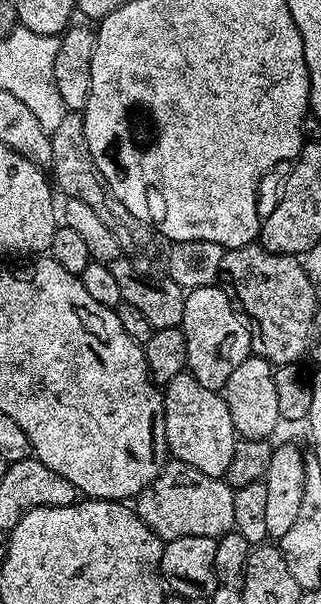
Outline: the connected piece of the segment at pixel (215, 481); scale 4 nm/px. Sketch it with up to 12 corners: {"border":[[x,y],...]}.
{"border":[[169,461],[134,500],[157,540],[234,528],[234,490]]}

